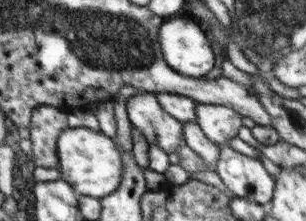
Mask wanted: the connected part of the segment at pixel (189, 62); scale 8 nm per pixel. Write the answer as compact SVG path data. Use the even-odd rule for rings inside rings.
M178 16L165 19L159 31L163 59L177 73L203 78L215 67L215 53L202 24Z

